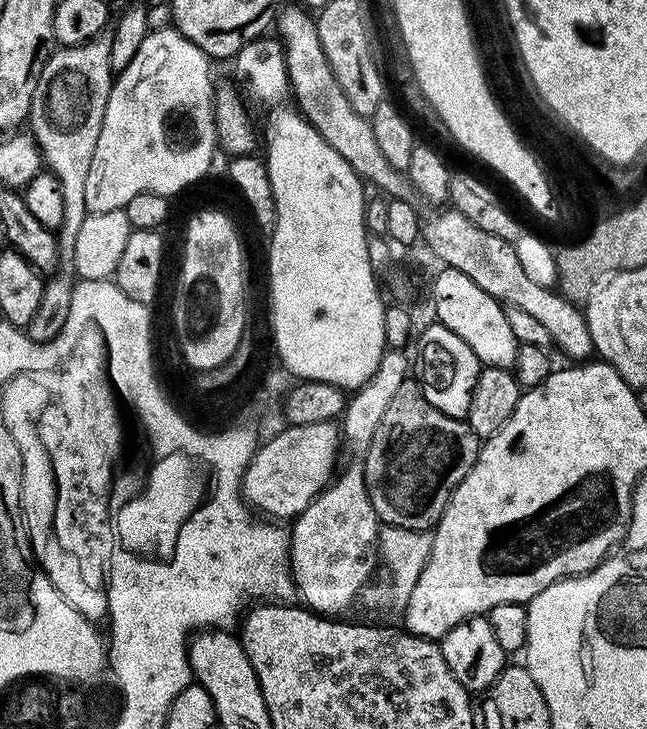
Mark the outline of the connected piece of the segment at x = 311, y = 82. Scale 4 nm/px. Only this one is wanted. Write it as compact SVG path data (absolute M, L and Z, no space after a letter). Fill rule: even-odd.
M285 6L278 13L278 28L280 24L279 39L284 46L284 61L288 66L288 81L294 93L295 107L301 116L322 134L322 138L342 158L346 158L349 166L356 171L361 181L376 187L385 197L404 198L409 195L410 181L403 172L394 170L390 162L382 155L382 149L374 138L372 121L367 116L358 114L346 98L342 86L338 86L338 78L326 58L326 50L318 38L316 20L304 17L305 9ZM369 180L369 181L368 181ZM381 188L381 189L380 189Z

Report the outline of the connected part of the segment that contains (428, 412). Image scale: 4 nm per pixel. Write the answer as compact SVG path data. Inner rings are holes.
M415 379L404 380L362 456L366 490L377 521L419 532L435 529L454 490L470 474L481 443L467 422L430 406Z

